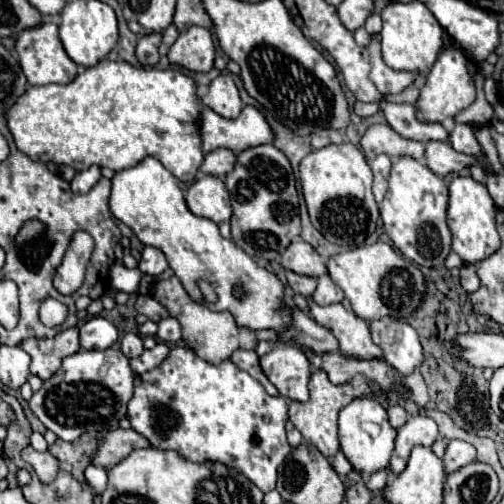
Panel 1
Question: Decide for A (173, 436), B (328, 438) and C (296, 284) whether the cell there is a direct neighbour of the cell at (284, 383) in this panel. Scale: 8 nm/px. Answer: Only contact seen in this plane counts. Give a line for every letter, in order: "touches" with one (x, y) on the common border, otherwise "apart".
A: touches (284, 397)
B: touches (307, 389)
C: apart

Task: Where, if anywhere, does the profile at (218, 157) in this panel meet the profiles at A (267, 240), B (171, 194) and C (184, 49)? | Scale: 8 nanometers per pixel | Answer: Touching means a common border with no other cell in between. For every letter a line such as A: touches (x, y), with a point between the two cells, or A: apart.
A: touches (233, 168)
B: apart
C: apart

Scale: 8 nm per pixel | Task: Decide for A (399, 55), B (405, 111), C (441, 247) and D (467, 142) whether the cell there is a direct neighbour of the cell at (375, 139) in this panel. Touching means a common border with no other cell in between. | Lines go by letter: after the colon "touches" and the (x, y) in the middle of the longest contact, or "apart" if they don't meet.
A: apart
B: touches (401, 134)
C: touches (412, 158)
D: apart

